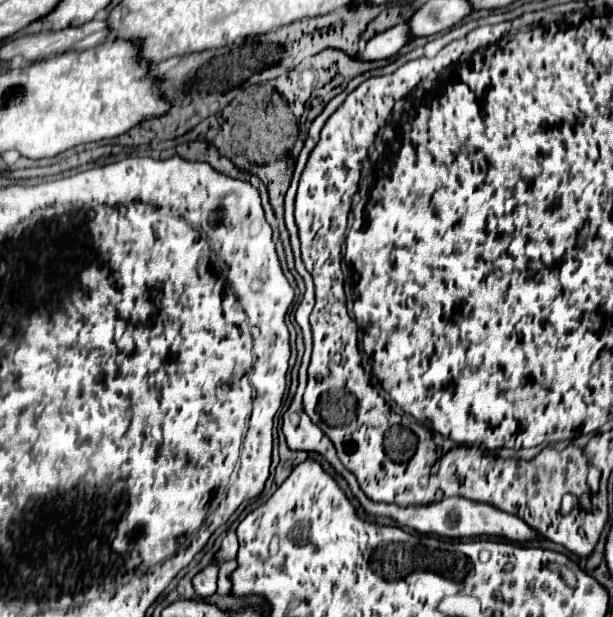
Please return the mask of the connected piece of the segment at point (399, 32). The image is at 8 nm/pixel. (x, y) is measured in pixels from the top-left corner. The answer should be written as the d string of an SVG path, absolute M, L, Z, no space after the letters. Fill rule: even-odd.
M401 23L397 27L391 27L379 35L375 35L363 53L359 53L361 59L365 61L375 61L375 59L387 59L397 55L405 45L409 45L415 37L411 35L411 27L407 23Z

